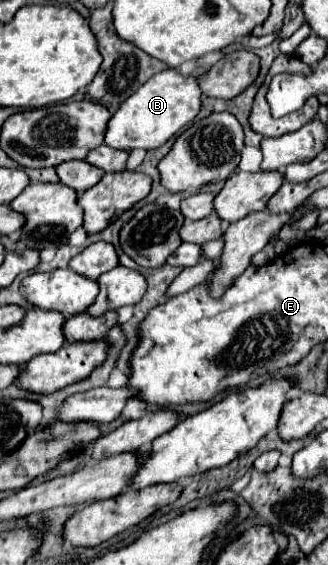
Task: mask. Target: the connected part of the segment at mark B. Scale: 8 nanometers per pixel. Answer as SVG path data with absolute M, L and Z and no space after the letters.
M166 69L152 75L130 99L126 99L120 109L108 121L108 131L104 143L114 149L132 151L136 147L156 149L176 135L184 125L188 125L200 111L202 91L192 75L182 75L176 69Z

